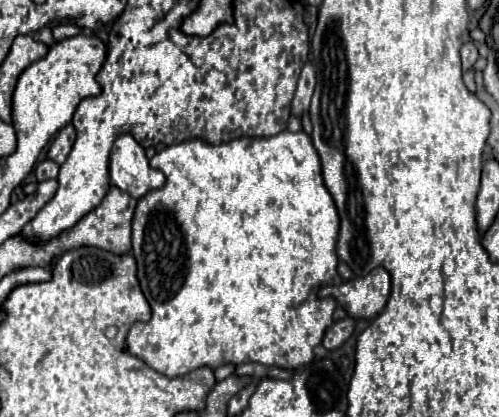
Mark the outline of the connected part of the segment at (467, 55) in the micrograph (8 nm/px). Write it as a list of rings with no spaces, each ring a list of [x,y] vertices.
[[[472,40],[466,42],[466,44],[462,46],[460,54],[462,54],[462,70],[466,72],[466,70],[470,70],[470,68],[474,66],[474,62],[476,62],[476,58],[478,58],[478,50],[476,50],[474,42],[472,42]]]

